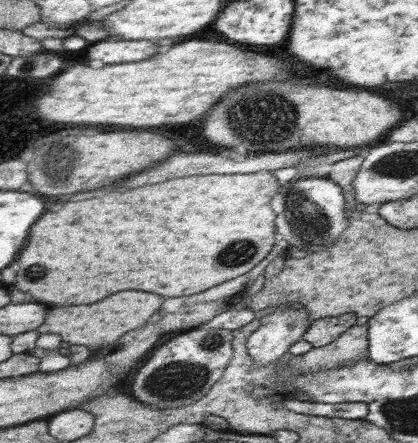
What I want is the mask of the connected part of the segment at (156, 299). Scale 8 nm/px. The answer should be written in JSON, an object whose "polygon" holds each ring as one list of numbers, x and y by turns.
{"polygon":[[128,290,114,294,112,298,106,298,104,302,96,302,92,306,68,306,68,308,52,308,48,312,48,326,41,330,62,335,64,341,82,346,105,347,108,344,118,342,126,333,140,329,144,324,150,324,148,320,164,306,164,298,160,294,148,294,140,290]]}

